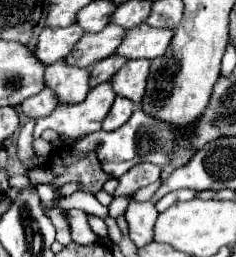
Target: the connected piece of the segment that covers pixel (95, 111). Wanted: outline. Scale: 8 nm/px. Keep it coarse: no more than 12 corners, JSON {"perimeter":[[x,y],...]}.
{"perimeter":[[110,82],[90,90],[84,102],[58,106],[36,120],[44,130],[84,138],[100,130],[116,94]]}

